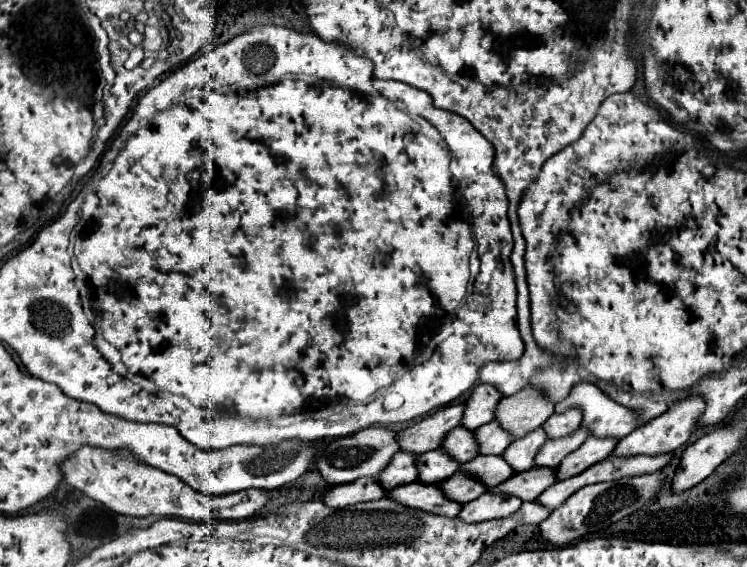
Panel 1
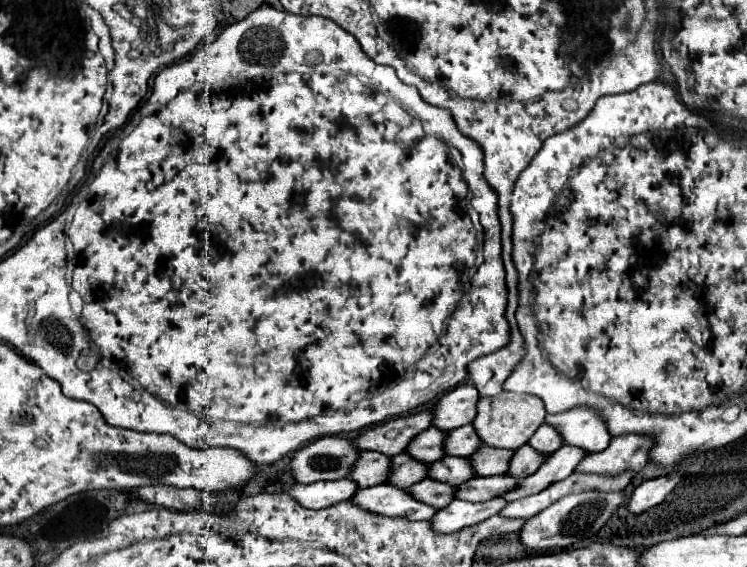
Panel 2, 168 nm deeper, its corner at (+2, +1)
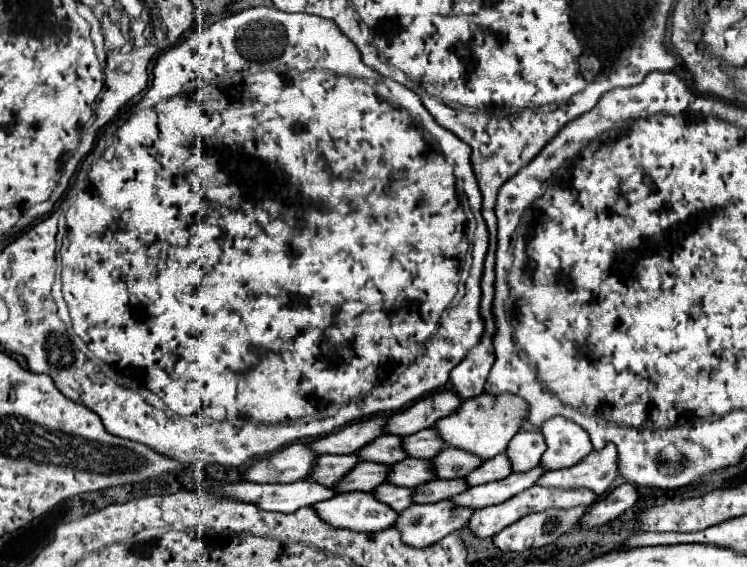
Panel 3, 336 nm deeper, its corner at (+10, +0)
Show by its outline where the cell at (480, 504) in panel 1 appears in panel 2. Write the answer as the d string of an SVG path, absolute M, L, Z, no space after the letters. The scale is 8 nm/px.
M494 498L490 502L466 502L466 500L454 500L446 508L438 510L432 518L432 528L442 534L450 534L456 530L462 530L466 526L474 526L478 522L484 522L486 518L498 514L508 502L504 498Z

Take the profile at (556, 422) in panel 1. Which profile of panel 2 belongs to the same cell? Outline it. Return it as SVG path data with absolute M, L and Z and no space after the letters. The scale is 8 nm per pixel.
M542 424L542 426L534 432L534 436L530 438L528 444L530 444L532 448L540 450L542 454L552 454L552 452L556 452L564 442L562 442L562 434L560 434L554 426Z

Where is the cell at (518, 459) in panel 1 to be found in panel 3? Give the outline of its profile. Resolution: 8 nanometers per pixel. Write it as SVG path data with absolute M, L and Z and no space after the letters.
M444 447L430 463L438 479L458 479L480 467L482 459L456 447Z

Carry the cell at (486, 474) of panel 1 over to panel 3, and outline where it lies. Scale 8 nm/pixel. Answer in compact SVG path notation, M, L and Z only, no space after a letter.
M404 459L402 463L396 463L390 467L390 479L386 479L392 485L398 487L418 487L430 479L434 479L436 475L430 469L430 461L426 459Z

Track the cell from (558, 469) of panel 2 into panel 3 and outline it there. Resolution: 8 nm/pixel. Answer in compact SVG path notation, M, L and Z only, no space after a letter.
M534 467L526 473L512 473L502 481L494 481L494 483L484 483L478 487L470 487L470 491L464 491L462 495L456 495L454 499L450 499L454 505L458 507L470 507L470 509L482 509L482 507L490 507L490 505L498 505L506 499L510 499L512 495L524 491L526 487L536 485L538 477L544 473L542 467Z

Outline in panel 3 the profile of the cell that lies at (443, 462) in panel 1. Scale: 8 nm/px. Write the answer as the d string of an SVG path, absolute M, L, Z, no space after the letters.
M360 461L358 467L354 467L352 471L348 471L342 477L342 483L338 483L338 487L332 487L336 493L346 493L346 491L374 491L374 487L382 485L386 481L388 475L388 465L382 463L368 463L368 461Z

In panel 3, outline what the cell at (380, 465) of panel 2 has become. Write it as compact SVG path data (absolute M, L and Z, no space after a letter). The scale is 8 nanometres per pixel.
M318 455L314 471L310 471L310 481L334 487L334 483L338 483L358 461L356 455Z

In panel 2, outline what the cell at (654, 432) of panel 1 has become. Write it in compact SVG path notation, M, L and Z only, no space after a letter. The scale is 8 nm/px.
M638 434L616 436L606 450L588 454L576 470L606 476L616 476L624 470L640 472L650 460L646 458L646 450L650 450L650 446L654 446L654 438L638 438Z

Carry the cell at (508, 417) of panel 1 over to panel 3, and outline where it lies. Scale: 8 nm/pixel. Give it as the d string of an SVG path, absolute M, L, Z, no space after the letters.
M482 393L474 399L462 401L460 409L454 411L452 415L442 417L434 429L438 431L438 437L456 449L468 451L478 455L480 459L492 459L498 453L504 453L510 439L518 433L522 419L528 413L528 405L526 401L522 401L520 397L514 395L488 395Z

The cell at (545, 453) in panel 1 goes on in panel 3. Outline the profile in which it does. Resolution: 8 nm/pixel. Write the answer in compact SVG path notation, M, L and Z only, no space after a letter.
M502 453L502 455L496 455L494 459L484 461L482 467L478 467L470 475L466 475L466 483L470 483L470 485L482 485L482 483L490 483L490 481L504 479L510 473L512 473L510 459L508 459L508 455Z

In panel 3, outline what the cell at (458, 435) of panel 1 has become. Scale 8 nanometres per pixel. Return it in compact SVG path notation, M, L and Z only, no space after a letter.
M380 435L378 439L374 439L374 443L368 443L356 455L362 461L374 461L374 463L386 463L386 465L394 465L406 459L406 453L402 449L402 437L398 435Z

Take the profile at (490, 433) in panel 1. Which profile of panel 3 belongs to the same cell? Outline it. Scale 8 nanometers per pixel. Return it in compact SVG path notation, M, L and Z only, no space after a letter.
M422 429L414 435L406 435L406 443L402 443L402 447L406 447L408 457L432 459L444 447L444 443L434 429Z

